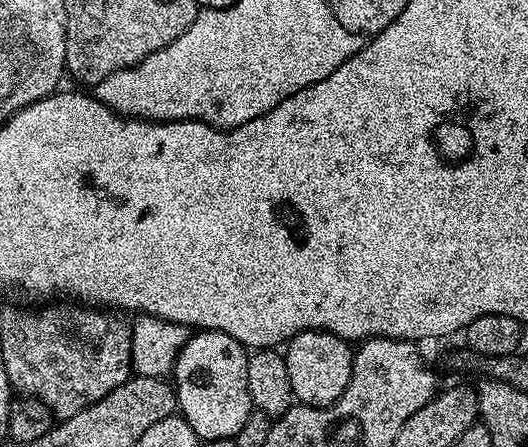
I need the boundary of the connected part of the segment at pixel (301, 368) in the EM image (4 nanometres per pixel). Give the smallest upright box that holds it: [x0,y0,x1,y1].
[282,330,354,408]

